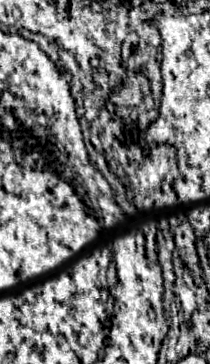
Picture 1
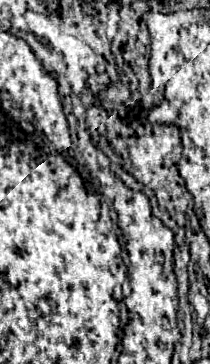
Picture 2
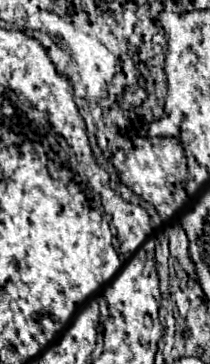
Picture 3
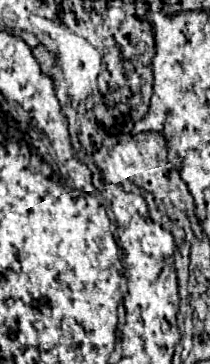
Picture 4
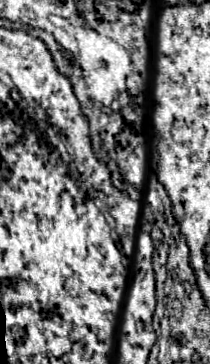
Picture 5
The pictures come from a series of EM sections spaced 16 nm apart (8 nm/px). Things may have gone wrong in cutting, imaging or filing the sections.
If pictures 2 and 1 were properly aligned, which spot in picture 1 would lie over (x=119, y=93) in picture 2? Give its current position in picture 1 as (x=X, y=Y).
(x=132, y=99)

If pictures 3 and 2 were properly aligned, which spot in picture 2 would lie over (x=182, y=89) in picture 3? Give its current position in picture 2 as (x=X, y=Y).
(x=183, y=77)

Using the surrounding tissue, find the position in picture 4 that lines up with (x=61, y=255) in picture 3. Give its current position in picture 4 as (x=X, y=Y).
(x=57, y=240)

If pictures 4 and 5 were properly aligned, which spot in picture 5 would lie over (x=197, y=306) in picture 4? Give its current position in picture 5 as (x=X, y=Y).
(x=173, y=307)

